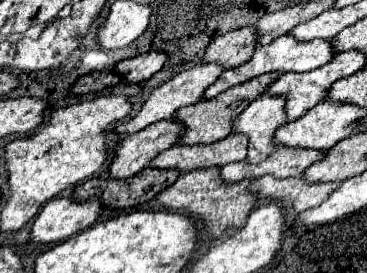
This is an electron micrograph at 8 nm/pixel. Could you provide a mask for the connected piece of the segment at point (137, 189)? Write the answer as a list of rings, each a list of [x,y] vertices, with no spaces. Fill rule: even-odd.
[[[149,167],[137,173],[137,177],[129,177],[129,179],[93,177],[77,185],[73,199],[87,201],[89,197],[99,195],[105,207],[127,209],[151,201],[157,193],[171,187],[177,181],[177,177],[179,173],[175,169],[149,169]]]

